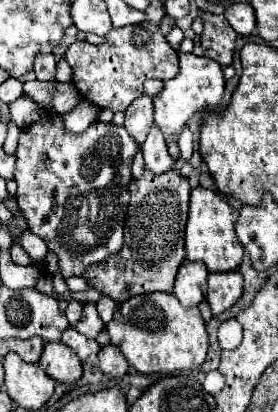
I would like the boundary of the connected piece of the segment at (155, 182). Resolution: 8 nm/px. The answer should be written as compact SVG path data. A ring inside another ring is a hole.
M173 169L161 175L145 171L141 179L129 185L131 201L125 219L125 243L119 253L87 269L85 277L93 283L95 289L103 291L119 303L141 293L173 291L177 269L185 259L185 223L189 209L189 191L189 181Z

